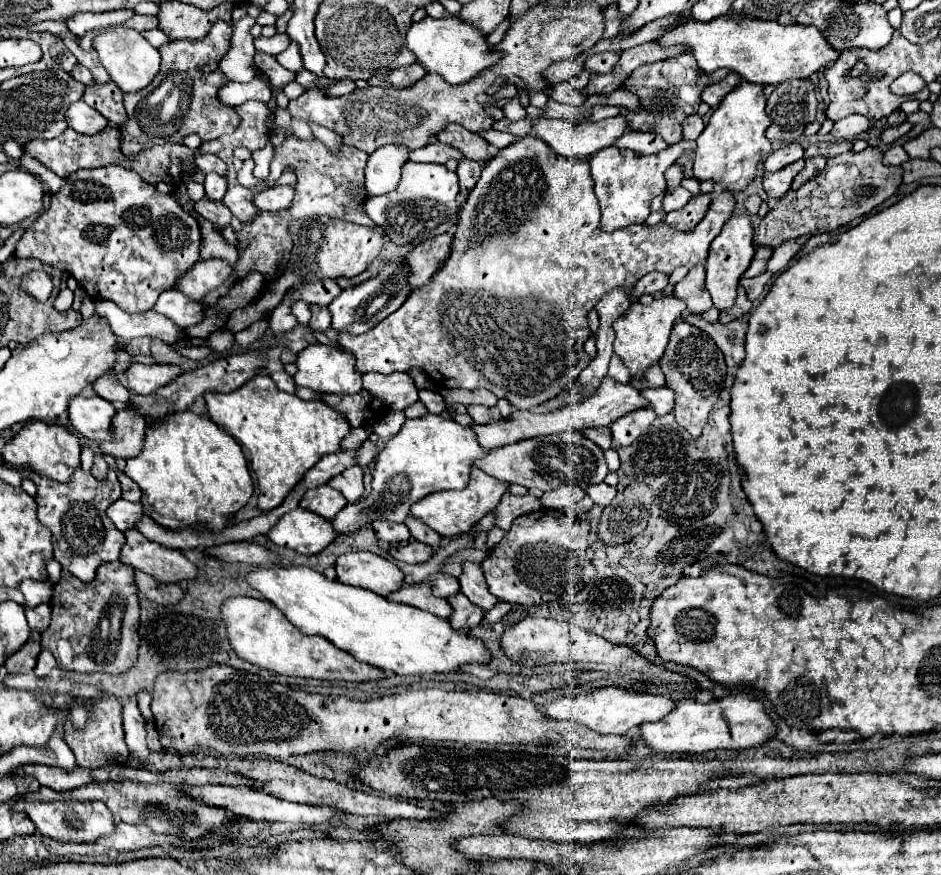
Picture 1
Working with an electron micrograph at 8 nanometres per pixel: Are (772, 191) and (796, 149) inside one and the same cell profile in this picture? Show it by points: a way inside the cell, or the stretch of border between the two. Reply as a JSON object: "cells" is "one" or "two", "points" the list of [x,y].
{"cells":"two","points":[[765,171],[778,171],[782,168],[788,167],[790,164],[793,164],[798,160],[803,159]]}

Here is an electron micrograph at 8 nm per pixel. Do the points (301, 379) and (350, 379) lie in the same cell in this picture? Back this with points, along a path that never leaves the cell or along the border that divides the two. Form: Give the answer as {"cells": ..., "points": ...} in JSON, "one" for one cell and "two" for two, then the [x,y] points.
{"cells":"one","points":[[302,379],[336,367]]}

